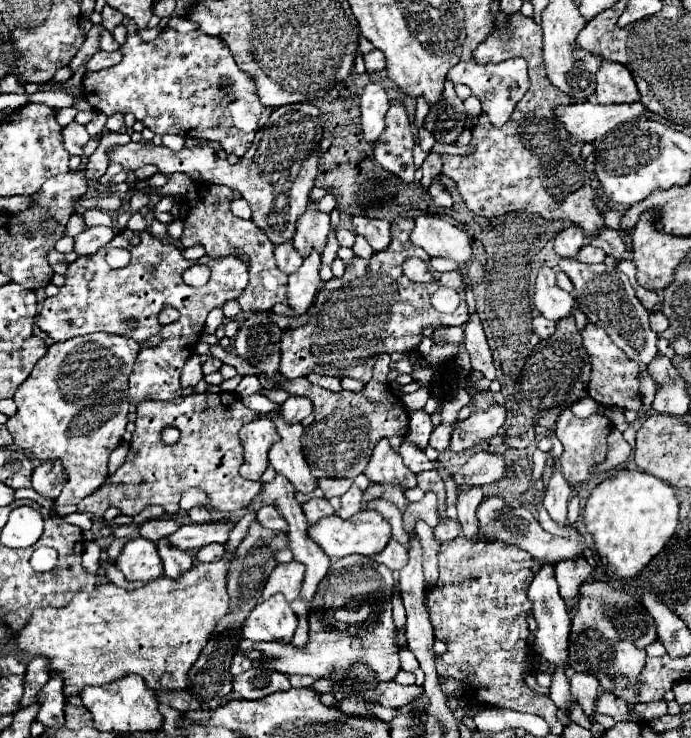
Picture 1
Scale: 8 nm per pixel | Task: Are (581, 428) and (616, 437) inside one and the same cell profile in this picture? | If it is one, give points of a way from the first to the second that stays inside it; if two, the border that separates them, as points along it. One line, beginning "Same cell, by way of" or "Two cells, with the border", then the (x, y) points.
Two cells, with the border (594, 475), (592, 472), (593, 468), (601, 466), (601, 464), (604, 464), (604, 461), (606, 460), (608, 454), (607, 440), (613, 428)

